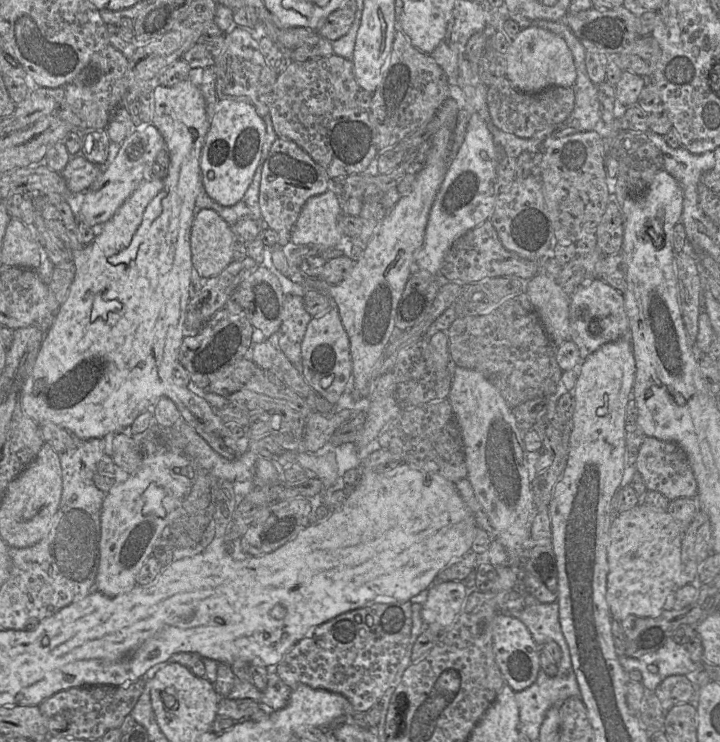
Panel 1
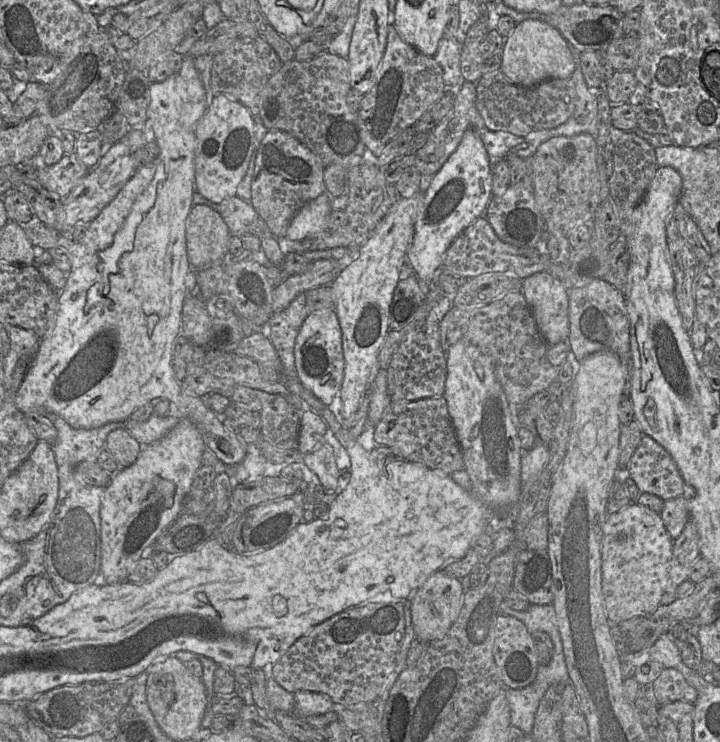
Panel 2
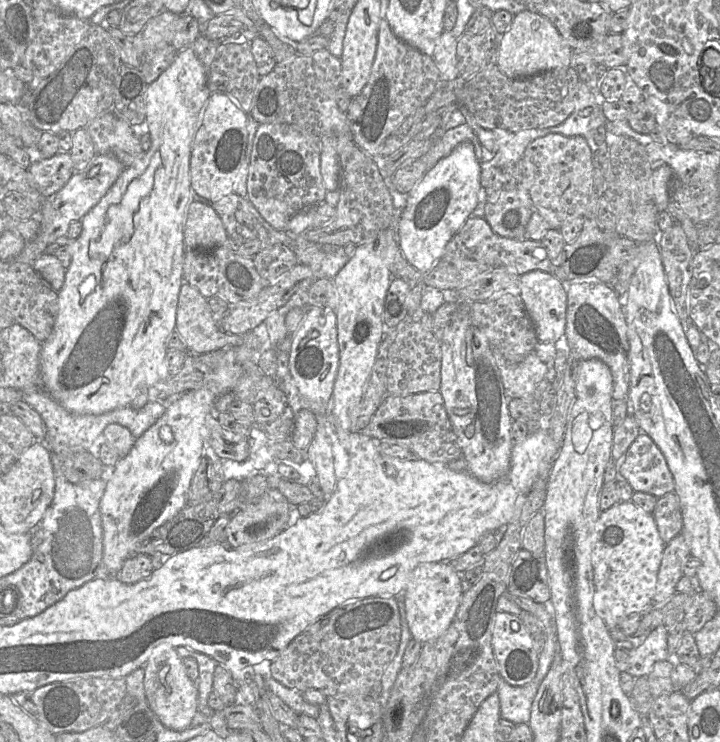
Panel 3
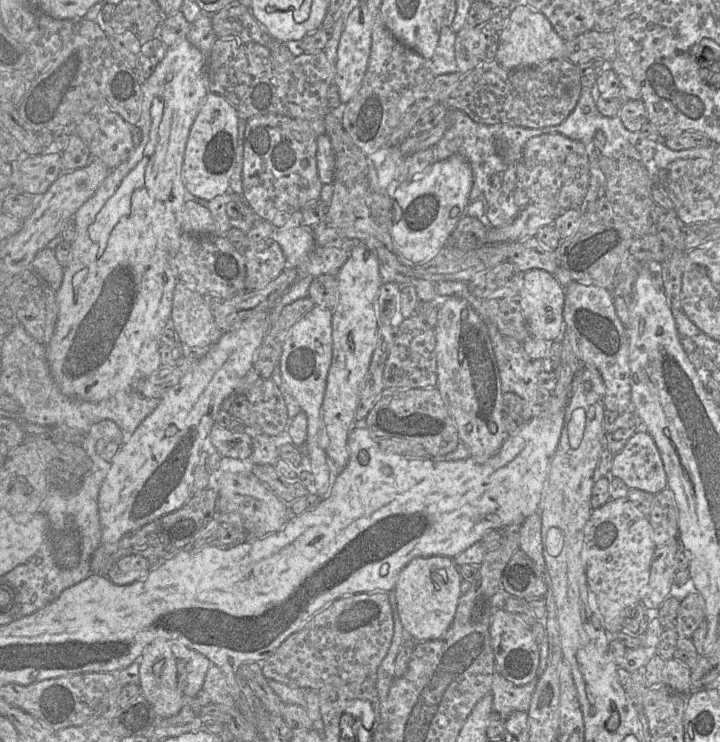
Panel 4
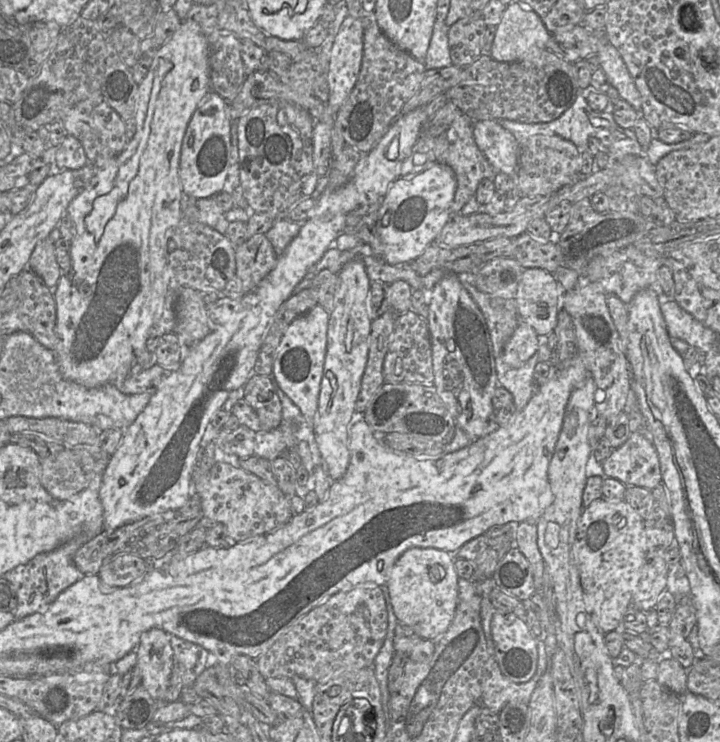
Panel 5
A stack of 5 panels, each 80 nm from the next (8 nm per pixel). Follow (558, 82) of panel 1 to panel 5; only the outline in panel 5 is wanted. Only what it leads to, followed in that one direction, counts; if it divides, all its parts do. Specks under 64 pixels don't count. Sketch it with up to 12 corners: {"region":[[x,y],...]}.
{"region":[[506,6],[491,57],[526,61],[548,50],[551,33],[537,13]]}

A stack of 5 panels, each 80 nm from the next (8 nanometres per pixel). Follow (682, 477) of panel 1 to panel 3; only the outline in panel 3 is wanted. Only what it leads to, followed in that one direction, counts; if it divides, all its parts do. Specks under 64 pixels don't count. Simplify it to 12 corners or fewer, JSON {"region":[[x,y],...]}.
{"region":[[640,432],[619,468],[634,492],[675,489],[665,457]]}

